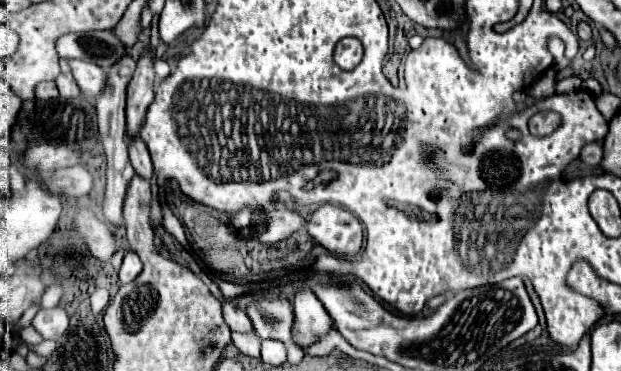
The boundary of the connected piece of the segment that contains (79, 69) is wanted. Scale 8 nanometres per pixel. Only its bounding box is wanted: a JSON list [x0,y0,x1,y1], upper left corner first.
[68,58,106,98]

